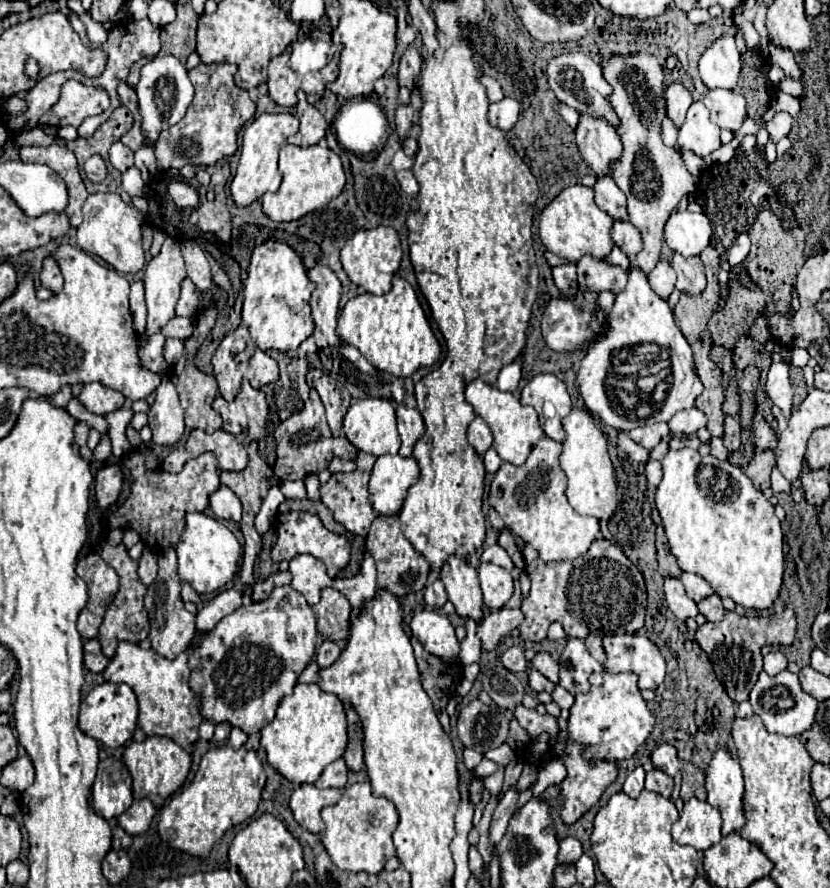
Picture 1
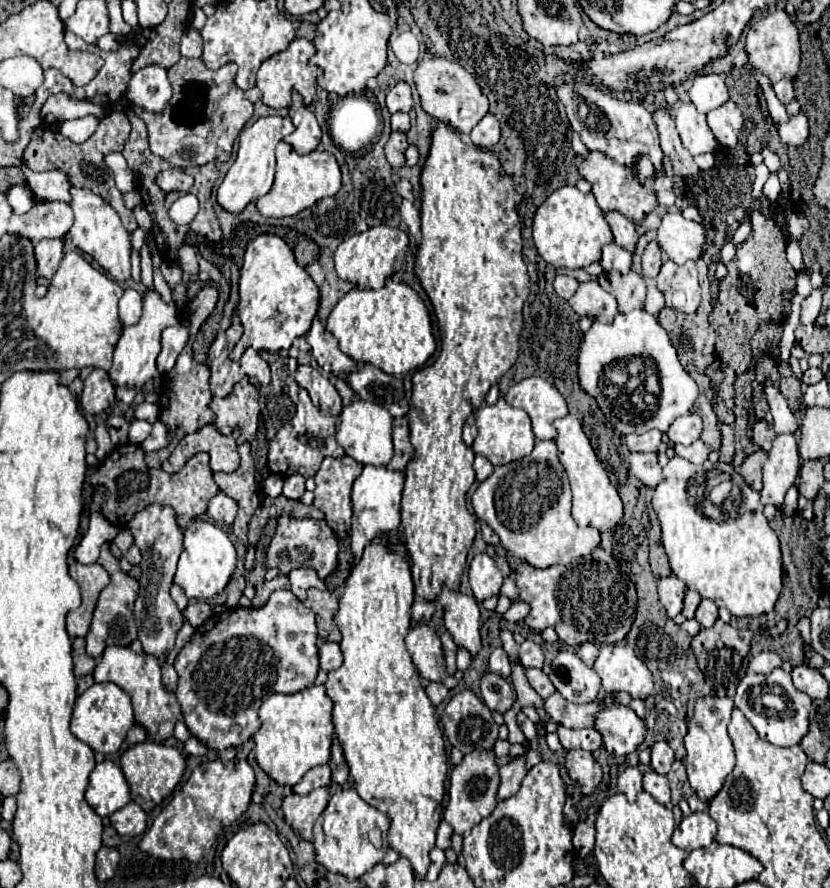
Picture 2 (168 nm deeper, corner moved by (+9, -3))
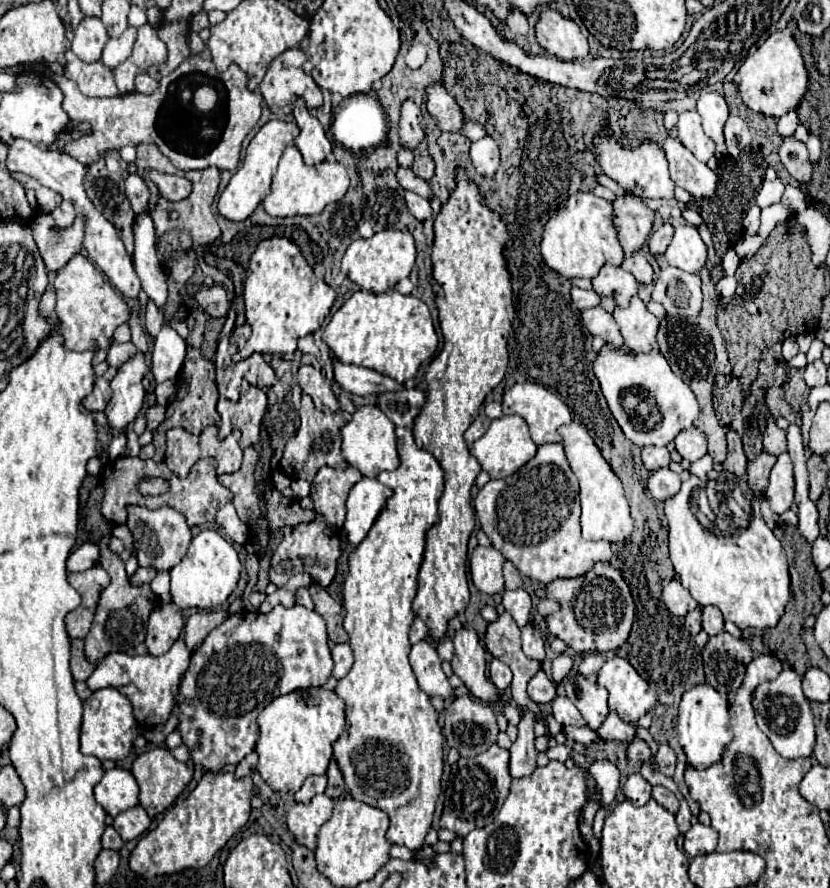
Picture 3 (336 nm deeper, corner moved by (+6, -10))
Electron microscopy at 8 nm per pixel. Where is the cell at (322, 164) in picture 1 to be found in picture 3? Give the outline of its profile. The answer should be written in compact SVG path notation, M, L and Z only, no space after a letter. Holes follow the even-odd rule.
M289 145L279 161L279 169L273 175L271 193L265 197L263 207L273 217L293 217L293 215L319 215L327 203L339 201L349 187L347 169L339 161L323 161L319 165L307 167L295 145Z

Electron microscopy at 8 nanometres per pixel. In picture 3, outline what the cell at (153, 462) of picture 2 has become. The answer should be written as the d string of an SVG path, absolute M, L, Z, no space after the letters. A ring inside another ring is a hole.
M197 337L197 343L189 343L187 349L187 359L185 359L185 393L177 395L177 403L171 403L171 407L167 407L167 419L157 427L157 431L153 433L153 445L155 445L155 455L153 459L159 463L163 459L163 451L165 451L165 431L169 427L183 427L189 433L199 435L207 425L217 425L219 423L219 413L215 411L217 405L217 385L215 385L215 365L211 361L205 361L205 357L201 357L201 337Z

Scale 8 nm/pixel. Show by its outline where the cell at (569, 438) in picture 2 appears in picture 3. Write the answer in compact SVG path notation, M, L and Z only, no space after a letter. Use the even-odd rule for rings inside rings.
M569 423L561 425L559 433L563 437L563 447L567 461L571 465L571 471L579 479L579 497L581 497L581 527L583 527L583 537L597 541L605 539L609 543L623 543L631 531L633 531L633 519L629 515L629 503L623 493L621 479L615 475L611 465L603 459L599 447L595 445L593 437L587 433L587 429L579 423Z

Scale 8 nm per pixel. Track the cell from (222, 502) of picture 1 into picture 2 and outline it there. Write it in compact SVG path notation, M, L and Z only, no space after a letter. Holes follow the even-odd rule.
M218 492L218 494L208 502L206 514L208 514L212 520L216 520L218 524L232 526L234 518L236 518L236 510L238 510L236 502L234 502L230 496Z

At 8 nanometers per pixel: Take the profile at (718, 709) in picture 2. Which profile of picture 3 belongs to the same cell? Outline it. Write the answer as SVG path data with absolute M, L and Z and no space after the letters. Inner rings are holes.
M701 683L683 693L679 703L679 719L677 719L677 737L683 745L691 767L709 767L709 763L717 763L733 739L729 727L729 703L723 699L711 685Z

